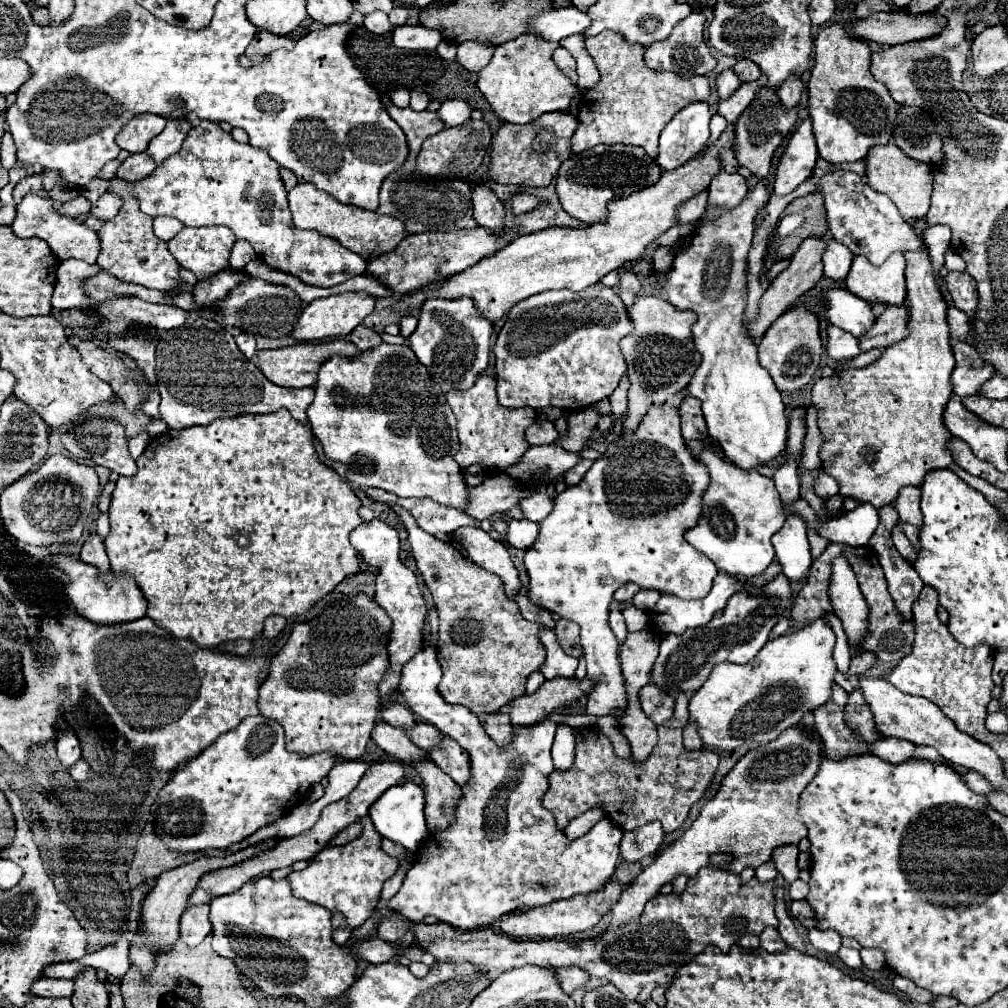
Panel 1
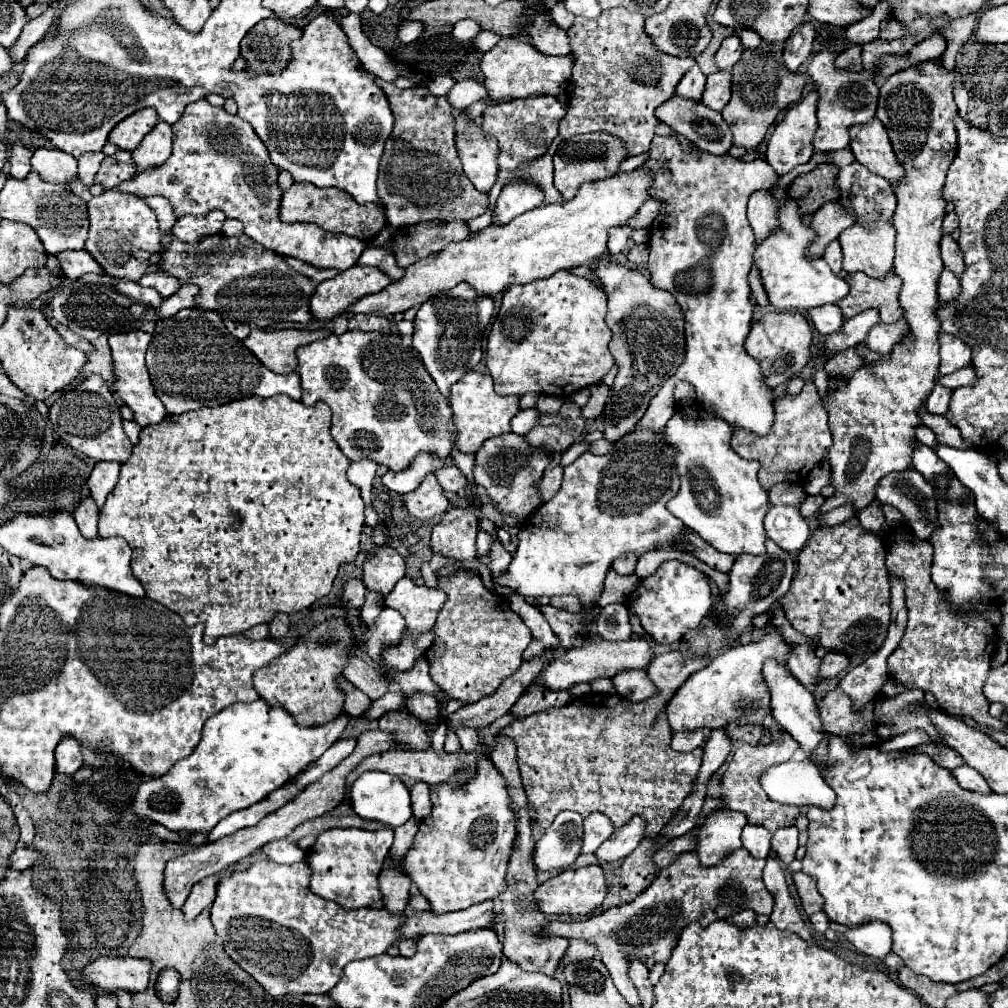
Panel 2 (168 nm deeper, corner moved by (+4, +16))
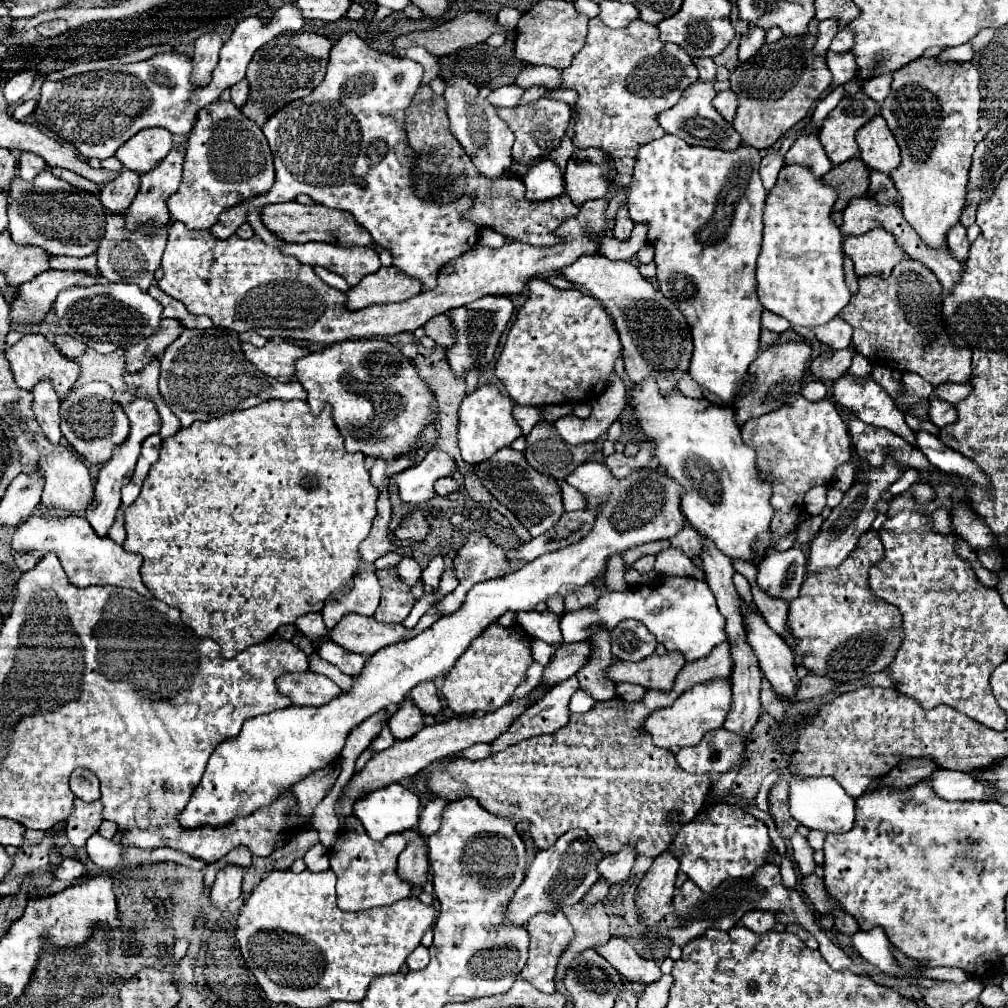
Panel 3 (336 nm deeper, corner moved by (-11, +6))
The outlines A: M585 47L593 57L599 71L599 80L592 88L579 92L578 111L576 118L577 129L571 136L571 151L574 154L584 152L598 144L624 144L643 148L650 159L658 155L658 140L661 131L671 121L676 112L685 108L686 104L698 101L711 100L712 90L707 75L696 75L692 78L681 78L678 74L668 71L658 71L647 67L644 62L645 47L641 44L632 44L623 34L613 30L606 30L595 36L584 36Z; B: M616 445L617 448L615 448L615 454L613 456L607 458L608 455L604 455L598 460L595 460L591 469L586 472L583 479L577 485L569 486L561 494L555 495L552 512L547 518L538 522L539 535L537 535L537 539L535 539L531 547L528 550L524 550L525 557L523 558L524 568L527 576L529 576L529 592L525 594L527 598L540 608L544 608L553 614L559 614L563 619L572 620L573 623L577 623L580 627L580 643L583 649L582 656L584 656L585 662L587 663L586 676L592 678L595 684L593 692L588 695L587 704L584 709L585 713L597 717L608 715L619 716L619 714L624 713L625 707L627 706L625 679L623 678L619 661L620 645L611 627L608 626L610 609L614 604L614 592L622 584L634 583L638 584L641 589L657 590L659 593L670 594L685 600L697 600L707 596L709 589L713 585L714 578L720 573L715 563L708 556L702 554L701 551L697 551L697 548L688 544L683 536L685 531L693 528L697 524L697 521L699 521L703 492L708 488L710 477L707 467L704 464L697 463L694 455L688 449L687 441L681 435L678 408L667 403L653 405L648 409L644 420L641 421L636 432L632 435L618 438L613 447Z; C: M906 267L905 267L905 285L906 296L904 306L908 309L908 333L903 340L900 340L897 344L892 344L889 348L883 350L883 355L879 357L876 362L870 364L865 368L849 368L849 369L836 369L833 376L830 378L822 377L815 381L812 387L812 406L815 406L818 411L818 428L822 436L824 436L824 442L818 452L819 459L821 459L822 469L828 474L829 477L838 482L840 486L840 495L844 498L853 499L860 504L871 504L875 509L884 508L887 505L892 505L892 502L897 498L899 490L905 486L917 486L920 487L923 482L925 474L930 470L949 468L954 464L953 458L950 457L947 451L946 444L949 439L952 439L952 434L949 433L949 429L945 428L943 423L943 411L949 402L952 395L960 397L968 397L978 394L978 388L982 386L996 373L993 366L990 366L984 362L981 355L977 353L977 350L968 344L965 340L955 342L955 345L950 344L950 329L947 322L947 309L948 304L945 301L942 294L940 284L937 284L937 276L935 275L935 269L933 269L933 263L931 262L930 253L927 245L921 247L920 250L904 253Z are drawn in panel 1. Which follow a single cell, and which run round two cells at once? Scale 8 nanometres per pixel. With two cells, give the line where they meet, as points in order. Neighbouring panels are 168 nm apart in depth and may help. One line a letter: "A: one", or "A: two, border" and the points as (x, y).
A: one
B: one
C: two, border (952, 346), (951, 350), (955, 363), (950, 375), (950, 384), (953, 394)

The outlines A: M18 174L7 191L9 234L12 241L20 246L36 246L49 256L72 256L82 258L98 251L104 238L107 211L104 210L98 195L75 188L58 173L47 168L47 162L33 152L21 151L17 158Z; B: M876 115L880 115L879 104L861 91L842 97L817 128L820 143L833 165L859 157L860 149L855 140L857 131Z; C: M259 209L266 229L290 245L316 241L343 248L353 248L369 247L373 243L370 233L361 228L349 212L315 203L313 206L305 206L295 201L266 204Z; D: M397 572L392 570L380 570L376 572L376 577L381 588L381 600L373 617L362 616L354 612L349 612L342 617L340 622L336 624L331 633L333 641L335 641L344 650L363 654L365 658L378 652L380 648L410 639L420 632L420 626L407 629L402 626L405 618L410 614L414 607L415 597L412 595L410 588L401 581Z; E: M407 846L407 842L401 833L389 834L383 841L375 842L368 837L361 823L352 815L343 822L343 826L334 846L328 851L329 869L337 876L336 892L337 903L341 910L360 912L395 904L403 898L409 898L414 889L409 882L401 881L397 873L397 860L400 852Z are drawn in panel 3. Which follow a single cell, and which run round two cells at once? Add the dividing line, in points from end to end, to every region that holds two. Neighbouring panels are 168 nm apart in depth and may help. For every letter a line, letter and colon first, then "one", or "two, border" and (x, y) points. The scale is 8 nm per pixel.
A: two, border (46, 168), (31, 180), (17, 177)
B: one
C: one
D: two, border (372, 617), (377, 621), (401, 623)
E: one

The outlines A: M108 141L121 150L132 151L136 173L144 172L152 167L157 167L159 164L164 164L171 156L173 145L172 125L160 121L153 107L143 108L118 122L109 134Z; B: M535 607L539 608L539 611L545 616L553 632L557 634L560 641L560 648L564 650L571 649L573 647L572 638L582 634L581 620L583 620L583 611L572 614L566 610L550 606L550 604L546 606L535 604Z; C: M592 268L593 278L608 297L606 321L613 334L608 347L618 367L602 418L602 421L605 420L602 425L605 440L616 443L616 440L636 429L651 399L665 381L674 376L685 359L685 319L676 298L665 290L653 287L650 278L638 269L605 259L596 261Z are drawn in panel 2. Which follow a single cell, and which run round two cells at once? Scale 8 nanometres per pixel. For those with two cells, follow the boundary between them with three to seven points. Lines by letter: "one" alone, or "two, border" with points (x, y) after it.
A: two, border (160, 121), (145, 136), (131, 150)
B: one
C: one

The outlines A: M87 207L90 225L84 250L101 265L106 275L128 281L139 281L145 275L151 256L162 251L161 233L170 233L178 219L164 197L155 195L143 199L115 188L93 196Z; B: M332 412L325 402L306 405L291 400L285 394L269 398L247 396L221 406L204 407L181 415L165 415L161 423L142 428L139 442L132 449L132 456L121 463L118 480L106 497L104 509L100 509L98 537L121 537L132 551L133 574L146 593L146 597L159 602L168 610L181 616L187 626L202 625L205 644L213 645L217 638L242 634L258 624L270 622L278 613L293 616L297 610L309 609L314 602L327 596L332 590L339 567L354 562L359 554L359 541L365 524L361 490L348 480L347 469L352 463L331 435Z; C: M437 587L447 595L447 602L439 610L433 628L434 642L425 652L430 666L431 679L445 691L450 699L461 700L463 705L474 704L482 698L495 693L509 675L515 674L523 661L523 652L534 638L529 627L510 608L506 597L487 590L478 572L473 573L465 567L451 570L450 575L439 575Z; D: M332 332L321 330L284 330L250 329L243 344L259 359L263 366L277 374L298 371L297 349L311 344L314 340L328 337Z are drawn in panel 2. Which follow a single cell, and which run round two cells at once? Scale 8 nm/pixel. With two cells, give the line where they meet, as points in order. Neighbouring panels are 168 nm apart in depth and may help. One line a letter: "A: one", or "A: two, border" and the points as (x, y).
A: two, border (145, 199), (144, 201), (154, 213), (158, 226), (162, 231)
B: one
C: one
D: one

